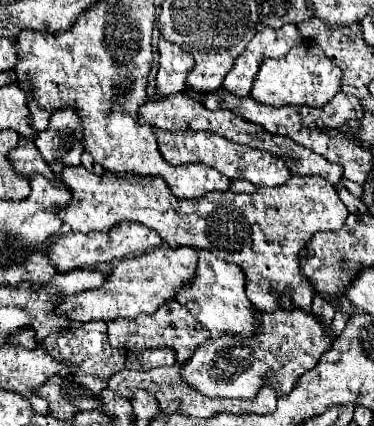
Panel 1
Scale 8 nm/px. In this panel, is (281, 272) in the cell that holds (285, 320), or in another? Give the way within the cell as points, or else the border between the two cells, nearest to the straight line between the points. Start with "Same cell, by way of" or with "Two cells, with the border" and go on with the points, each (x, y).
Two cells, with the border (258, 311), (264, 313), (273, 313), (279, 310), (283, 310), (285, 308)

